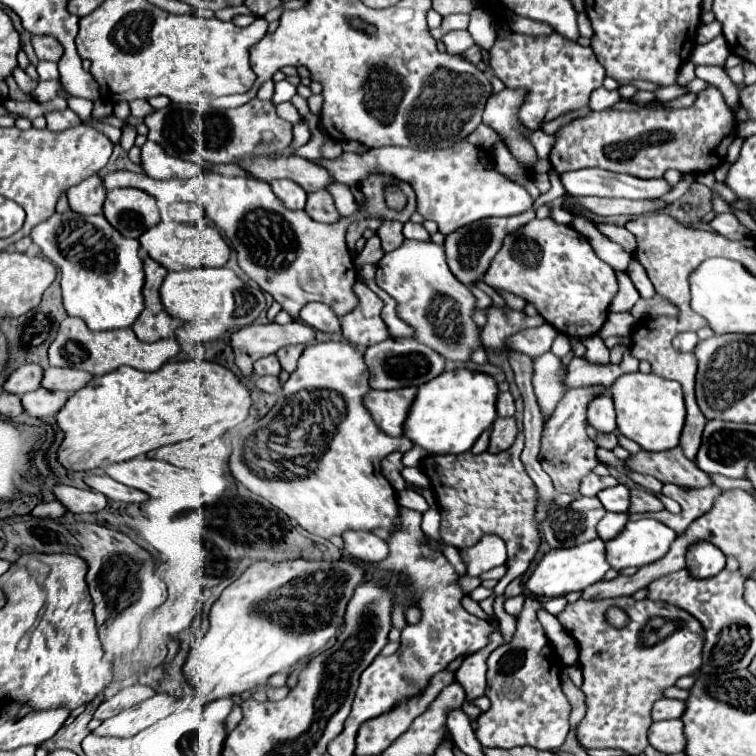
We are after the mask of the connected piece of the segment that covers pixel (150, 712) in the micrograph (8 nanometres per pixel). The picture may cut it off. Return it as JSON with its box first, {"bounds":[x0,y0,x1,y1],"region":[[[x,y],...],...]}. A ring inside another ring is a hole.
{"bounds":[92,693,180,739],"region":[[[158,693],[158,695],[142,701],[140,705],[102,721],[102,725],[96,727],[92,733],[100,735],[100,737],[120,737],[120,739],[134,737],[136,733],[150,727],[158,719],[164,719],[170,713],[174,713],[178,707],[180,707],[180,701],[176,697]]]}

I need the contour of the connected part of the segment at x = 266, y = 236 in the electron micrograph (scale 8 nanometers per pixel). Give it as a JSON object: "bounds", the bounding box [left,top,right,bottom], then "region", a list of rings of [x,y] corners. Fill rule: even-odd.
{"bounds":[104,171,416,317],"region":[[[114,171],[104,177],[106,189],[134,187],[152,195],[158,203],[170,205],[176,201],[202,203],[206,207],[206,217],[226,235],[230,245],[238,253],[238,265],[254,279],[262,291],[270,293],[282,307],[292,315],[300,317],[300,309],[306,303],[318,301],[326,303],[338,317],[344,317],[354,307],[358,307],[358,297],[352,291],[356,283],[356,265],[348,253],[344,233],[352,221],[358,219],[388,219],[406,223],[416,211],[414,189],[400,181],[384,175],[370,173],[368,179],[360,181],[360,191],[366,191],[366,203],[360,205],[360,211],[352,217],[342,217],[338,223],[318,223],[306,215],[306,211],[286,211],[278,197],[272,193],[270,185],[258,179],[248,177],[224,177],[212,171],[202,171],[190,179],[172,179],[172,181],[154,181],[144,173]],[[398,185],[408,195],[408,205],[404,211],[392,211],[384,203],[384,187]]]}

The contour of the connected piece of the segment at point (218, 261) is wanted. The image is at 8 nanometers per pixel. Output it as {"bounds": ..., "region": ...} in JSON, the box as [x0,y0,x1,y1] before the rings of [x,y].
{"bounds":[140,219,230,271],"region":[[[162,219],[156,227],[146,231],[140,239],[140,247],[168,271],[184,271],[192,267],[224,267],[230,257],[230,247],[222,239],[220,231],[202,223],[176,223]]]}

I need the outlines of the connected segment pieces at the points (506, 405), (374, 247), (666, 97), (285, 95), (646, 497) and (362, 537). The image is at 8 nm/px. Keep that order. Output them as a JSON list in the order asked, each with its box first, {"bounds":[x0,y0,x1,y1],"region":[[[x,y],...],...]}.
[{"bounds":[498,393,516,417],"region":[[[500,393],[500,397],[498,397],[498,415],[500,417],[512,417],[514,411],[516,411],[516,407],[514,407],[512,393]]]},{"bounds":[356,235,382,265],"region":[[[372,235],[368,241],[366,241],[366,247],[364,251],[356,257],[356,265],[364,265],[364,263],[372,263],[376,265],[380,259],[382,259],[382,247],[380,247],[380,237],[378,235]]]},{"bounds":[654,85,688,102],"region":[[[678,85],[668,86],[668,87],[659,87],[654,91],[656,99],[662,102],[671,101],[679,96],[685,95],[688,93],[684,87]]]},{"bounds":[272,81,296,103],"region":[[[278,81],[276,83],[276,91],[274,91],[274,97],[272,97],[272,103],[282,103],[282,101],[288,101],[292,95],[296,93],[296,87],[290,85],[288,81]]]},{"bounds":[630,487,664,513],"region":[[[642,487],[632,489],[630,513],[648,513],[648,511],[662,511],[662,509],[664,509],[664,505],[654,493],[650,493],[650,491],[642,489]]]},{"bounds":[342,531,388,561],"region":[[[346,531],[342,535],[344,549],[362,561],[382,561],[388,555],[388,545],[372,531]]]}]

